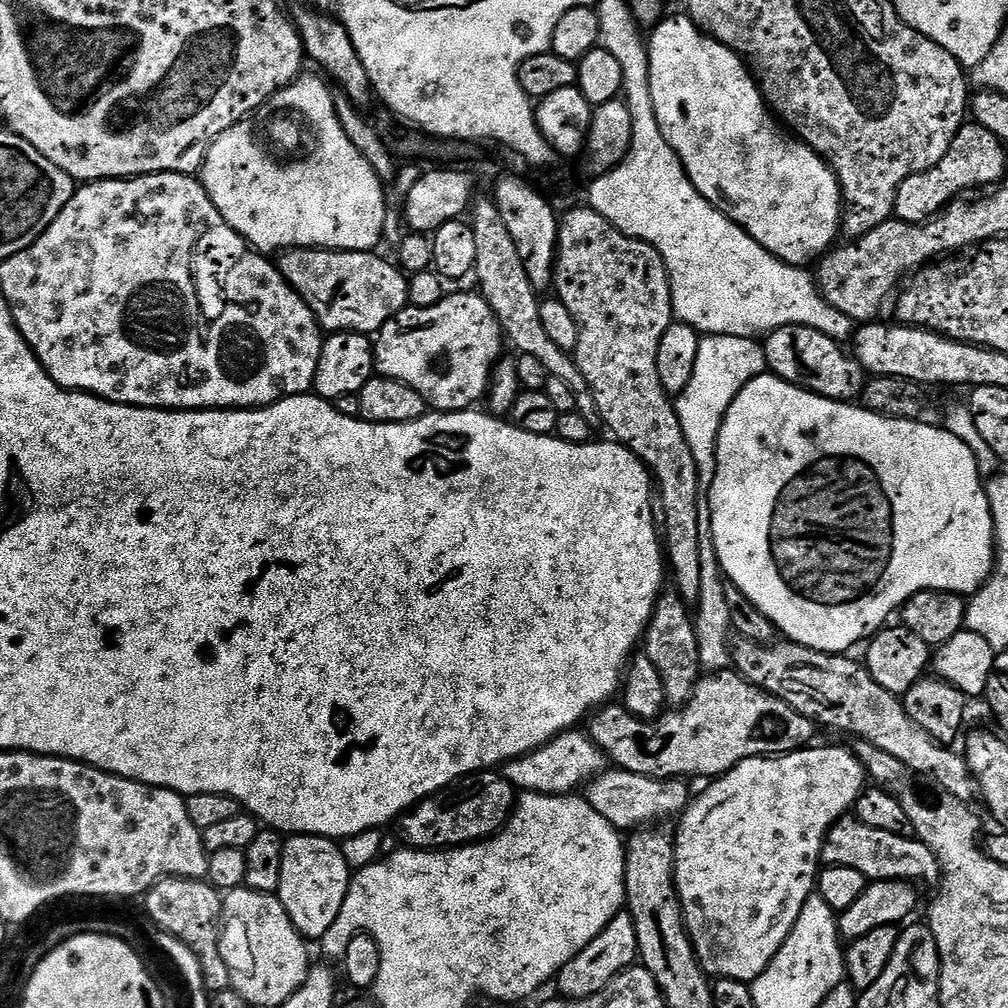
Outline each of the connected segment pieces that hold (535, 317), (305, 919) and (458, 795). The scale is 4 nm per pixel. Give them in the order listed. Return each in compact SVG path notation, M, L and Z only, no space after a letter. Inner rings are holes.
M488 202L488 204L480 204L477 203L475 205L474 211L471 213L470 216L470 223L473 228L474 237L475 237L475 247L477 250L477 260L476 260L476 267L474 269L474 279L476 278L477 282L480 283L478 285L478 291L481 296L483 296L486 303L494 310L494 314L498 318L498 322L500 323L500 328L504 332L506 337L507 343L509 345L512 344L514 347L517 348L518 351L521 352L524 356L529 356L532 360L537 360L538 363L541 364L542 367L545 368L545 373L548 376L553 376L554 378L562 378L562 382L566 382L566 386L570 386L570 390L574 390L574 394L576 395L576 411L582 414L582 418L586 418L586 422L590 422L593 426L599 425L601 423L600 415L598 414L598 410L596 409L596 403L594 402L594 394L590 390L590 386L586 382L586 378L582 378L582 370L578 370L578 366L576 365L576 361L574 359L573 353L567 352L566 350L562 350L562 346L557 346L555 342L550 338L550 334L546 334L545 328L542 326L542 318L540 317L540 305L542 303L541 297L539 296L537 289L533 288L532 283L530 282L530 278L526 278L526 266L522 266L522 258L518 255L518 246L514 246L514 238L510 238L510 230L506 230L506 226L502 222L502 218L498 214L498 210L496 209L495 203Z
M292 834L284 841L282 850L282 882L278 898L305 941L318 942L334 926L342 902L346 902L350 869L342 858L340 845L326 836Z
M496 770L475 772L472 776L465 776L456 781L443 792L428 796L421 804L417 804L407 814L400 817L398 827L403 843L409 848L421 850L439 850L441 848L459 848L462 844L474 844L478 840L486 840L496 835L512 817L512 810L516 807L518 793L506 777Z

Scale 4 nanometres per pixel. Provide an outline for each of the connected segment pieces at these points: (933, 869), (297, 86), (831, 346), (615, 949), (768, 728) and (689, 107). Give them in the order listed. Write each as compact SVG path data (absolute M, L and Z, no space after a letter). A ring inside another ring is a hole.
M852 814L842 817L838 823L832 825L820 858L828 866L850 866L850 870L858 870L863 876L868 877L869 881L925 880L928 884L939 885L942 880L940 863L921 840L911 836L886 834L886 830L874 830Z
M302 74L290 86L286 86L284 91L277 92L274 97L274 104L278 107L284 108L285 113L295 114L303 120L305 125L312 127L312 136L316 141L312 144L312 152L305 154L301 160L292 160L288 165L279 164L274 157L271 156L271 151L264 152L264 148L260 145L260 140L256 137L256 132L251 128L251 123L241 122L235 124L230 130L226 130L218 139L212 141L210 150L206 154L204 163L200 165L198 179L203 184L204 189L207 190L209 198L212 199L212 204L216 207L219 219L224 220L237 232L240 236L245 236L249 240L251 247L260 254L279 254L290 248L310 248L315 245L317 248L332 249L338 252L371 252L377 246L376 243L380 240L380 235L384 232L384 219L388 216L388 200L384 197L386 185L384 181L378 178L378 174L374 174L374 166L370 166L370 162L366 162L366 158L362 158L362 154L358 154L357 148L354 147L354 142L350 142L350 138L346 138L346 130L342 126L342 122L336 113L336 98L333 89L328 89L329 81L323 75L308 76L309 74ZM300 196L305 196L312 204L324 204L328 200L328 212L320 212L313 220L308 220L308 212L304 209L304 200Z
M791 324L769 332L763 341L767 371L773 376L831 400L852 402L863 393L866 373L855 355L843 352L841 341L810 326Z
M622 910L609 922L606 930L602 930L602 934L598 934L598 938L594 938L594 942L586 946L586 950L582 950L577 956L570 958L566 966L562 966L562 970L556 975L554 987L565 1000L590 998L590 994L598 994L614 977L633 967L639 955L638 934L634 930L632 915Z
M725 670L713 671L700 678L692 696L679 710L668 710L658 719L646 721L632 716L619 703L612 702L601 707L587 721L586 731L615 767L655 780L678 780L688 776L715 778L738 766L738 762L746 762L746 758L784 756L787 752L797 751L815 741L812 739L816 736L818 725L816 721L798 714L798 710L777 696L771 696L766 690L745 680L739 672Z
M691 16L661 19L651 32L646 41L654 114L696 189L785 264L808 266L811 260L819 261L837 243L836 232L838 236L842 228L842 193L835 169L773 119L744 57L703 32Z

